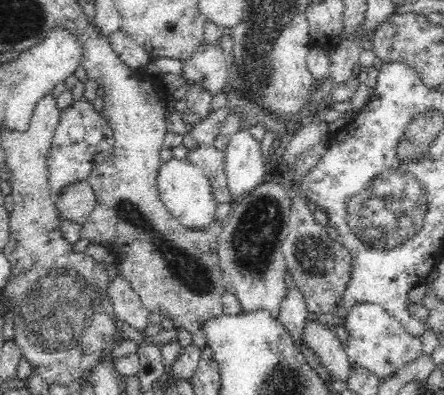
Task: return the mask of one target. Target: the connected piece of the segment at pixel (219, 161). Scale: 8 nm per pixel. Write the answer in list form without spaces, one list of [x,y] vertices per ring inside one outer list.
[[[199,144],[199,147],[187,153],[187,160],[200,167],[209,178],[217,203],[233,204],[232,193],[225,175],[224,151],[219,151],[213,144]]]

